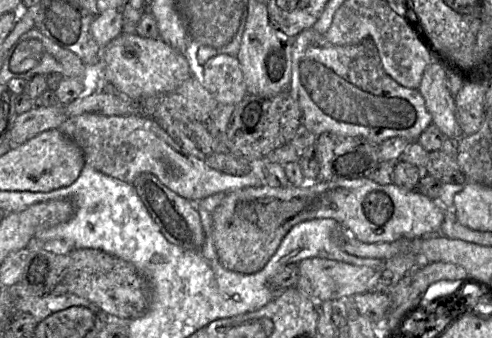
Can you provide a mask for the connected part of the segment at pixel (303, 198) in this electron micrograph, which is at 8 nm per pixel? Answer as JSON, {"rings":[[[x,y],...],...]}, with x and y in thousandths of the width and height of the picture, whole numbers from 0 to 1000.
{"rings":[[[746,527],[620,538],[608,553],[500,553],[463,568],[433,627],[433,713],[445,772],[474,805],[520,808],[543,781],[593,672],[652,645],[679,648],[726,710],[758,722],[892,692],[902,624],[888,595],[846,562],[772,547]]]}

